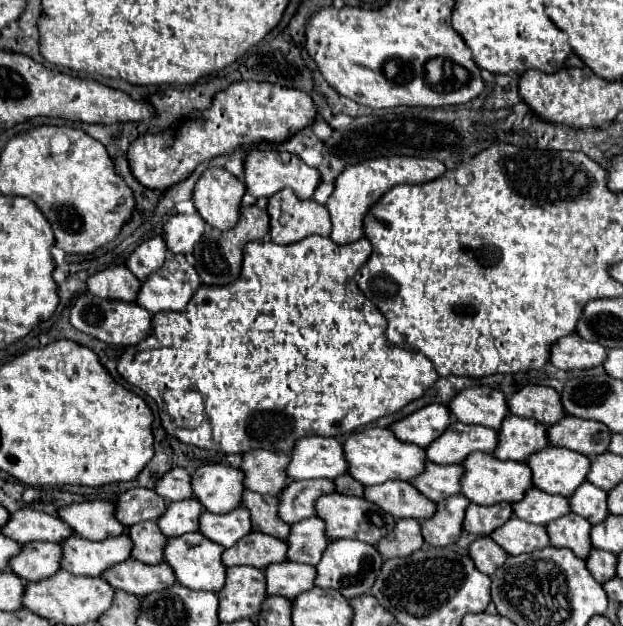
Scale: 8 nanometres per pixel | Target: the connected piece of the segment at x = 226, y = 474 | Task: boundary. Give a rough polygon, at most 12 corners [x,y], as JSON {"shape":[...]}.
{"shape":[[198,467],[192,489],[212,513],[242,507],[242,471]]}

